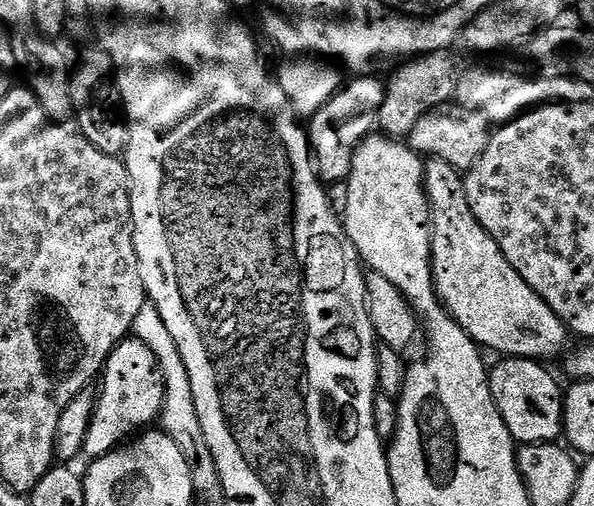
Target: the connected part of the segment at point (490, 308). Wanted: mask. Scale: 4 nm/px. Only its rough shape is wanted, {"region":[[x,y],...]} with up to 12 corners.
{"region":[[429,160],[440,304],[481,350],[559,358],[568,328]]}

